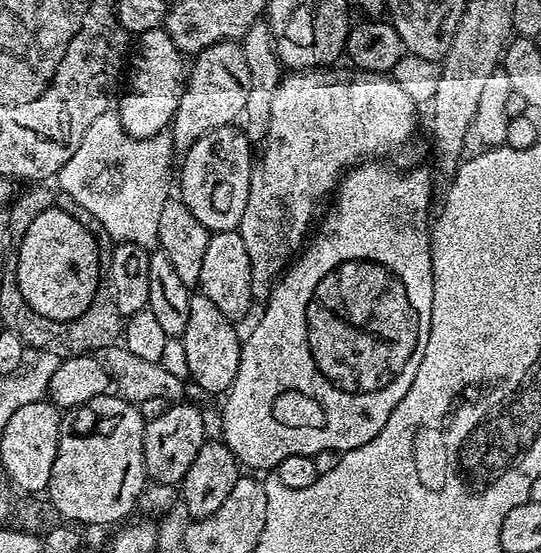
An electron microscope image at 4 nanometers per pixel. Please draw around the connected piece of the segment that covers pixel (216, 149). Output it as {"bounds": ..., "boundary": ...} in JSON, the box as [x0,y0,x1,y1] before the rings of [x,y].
{"bounds":[179,125,254,231],"boundary":[[[223,125],[221,129],[210,131],[202,135],[183,154],[184,166],[180,169],[180,193],[179,196],[184,206],[210,231],[222,229],[236,229],[242,219],[242,211],[246,211],[248,192],[250,191],[250,179],[254,168],[254,156],[252,157],[253,142],[248,140],[246,134],[232,125]]]}

